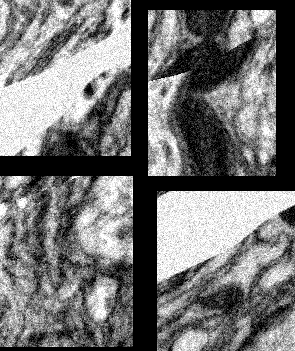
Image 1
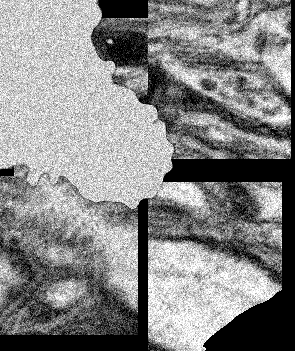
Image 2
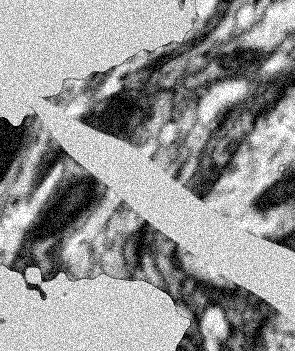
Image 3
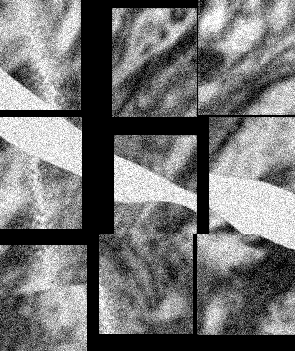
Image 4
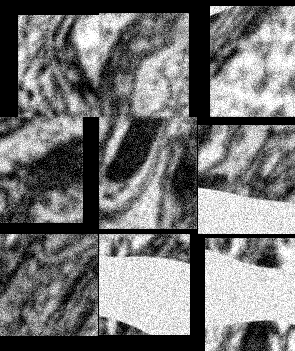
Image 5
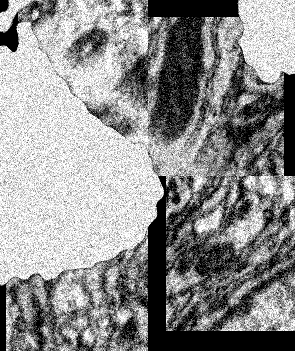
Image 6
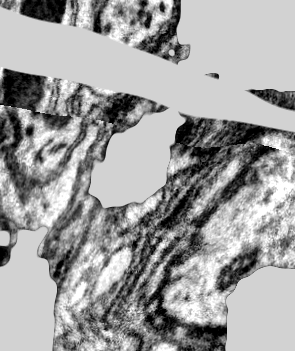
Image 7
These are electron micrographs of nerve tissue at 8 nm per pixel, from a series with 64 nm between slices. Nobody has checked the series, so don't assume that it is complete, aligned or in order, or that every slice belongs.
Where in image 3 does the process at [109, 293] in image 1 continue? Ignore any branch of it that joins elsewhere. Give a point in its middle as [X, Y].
[215, 329]

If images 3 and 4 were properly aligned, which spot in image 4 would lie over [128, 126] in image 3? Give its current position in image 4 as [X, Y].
[50, 170]

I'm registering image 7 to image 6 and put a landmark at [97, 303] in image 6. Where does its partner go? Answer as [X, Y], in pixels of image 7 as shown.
[93, 327]

